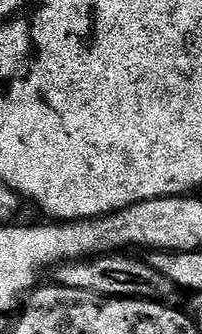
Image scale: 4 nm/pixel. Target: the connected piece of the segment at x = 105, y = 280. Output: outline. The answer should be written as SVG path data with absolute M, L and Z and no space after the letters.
M112 253L110 255L97 255L90 259L81 259L73 263L60 263L53 271L54 282L60 287L85 289L114 299L148 299L151 303L174 300L171 298L177 294L177 288L169 281L169 277L165 277L165 273L157 273L157 269L150 267L142 258L130 259L129 256L130 254L127 253Z

